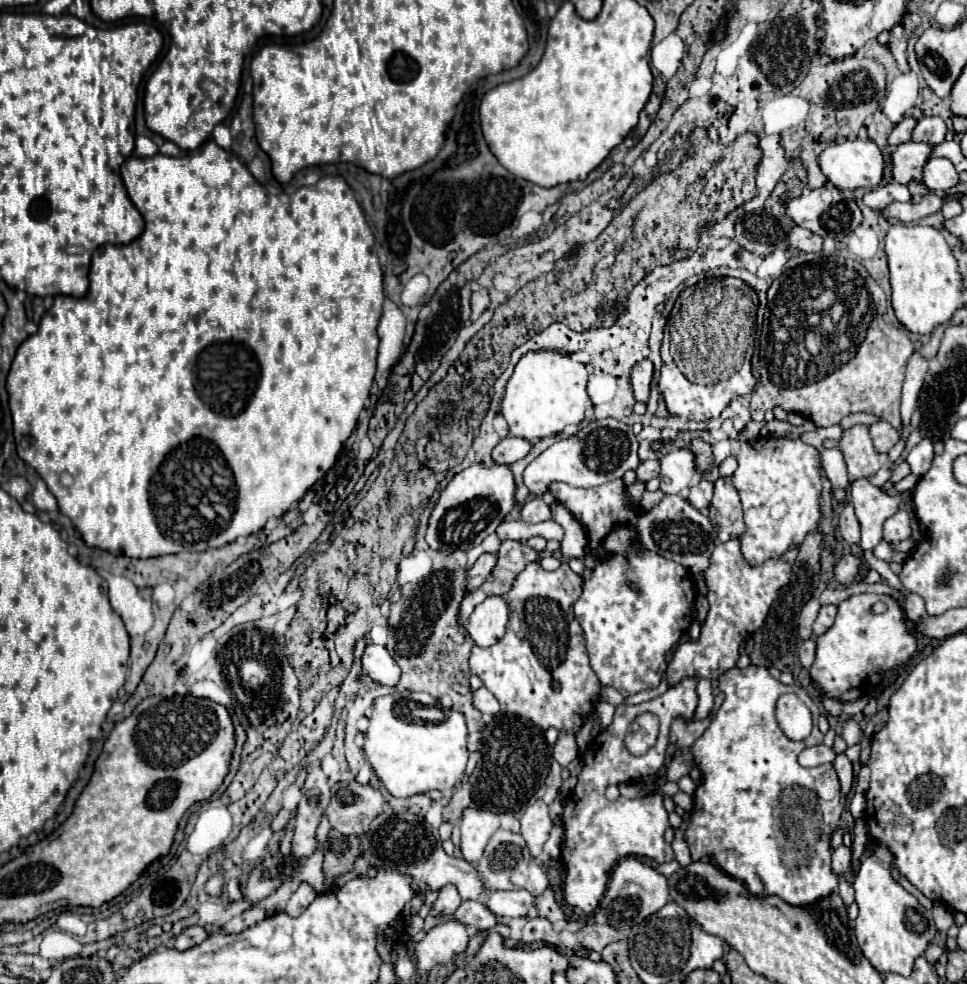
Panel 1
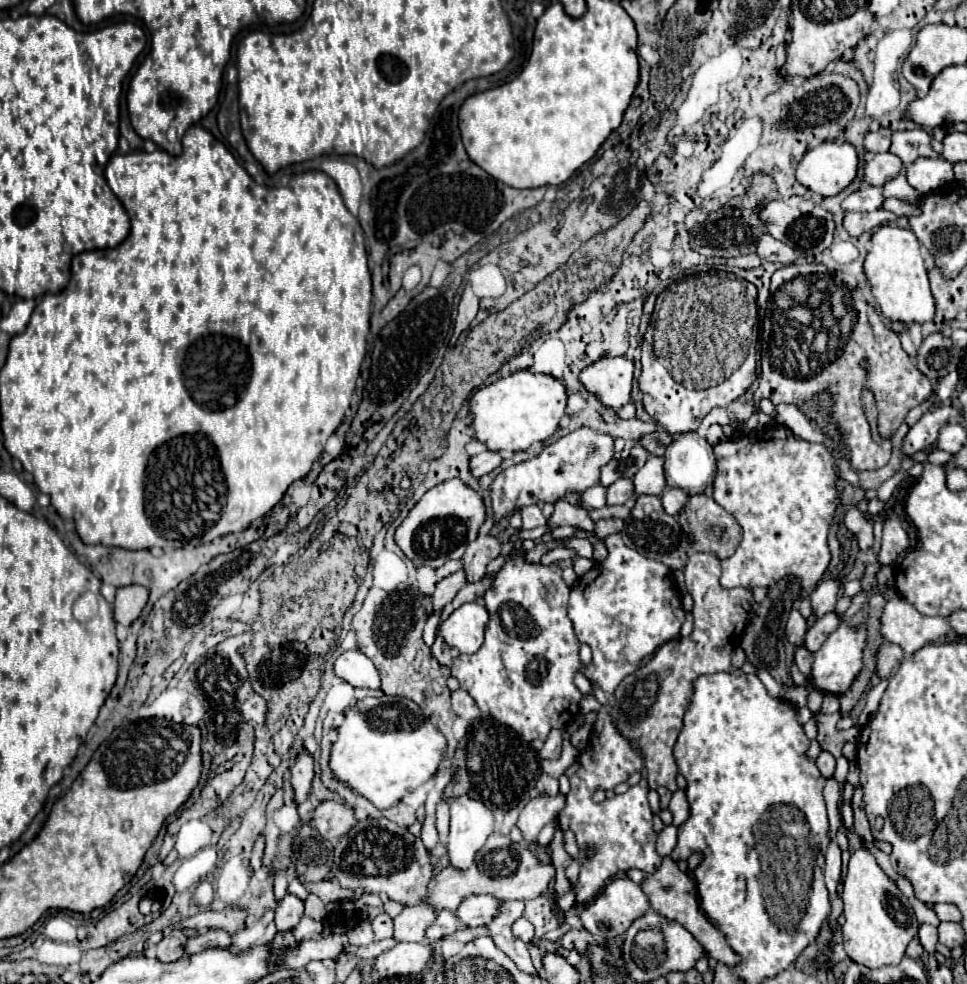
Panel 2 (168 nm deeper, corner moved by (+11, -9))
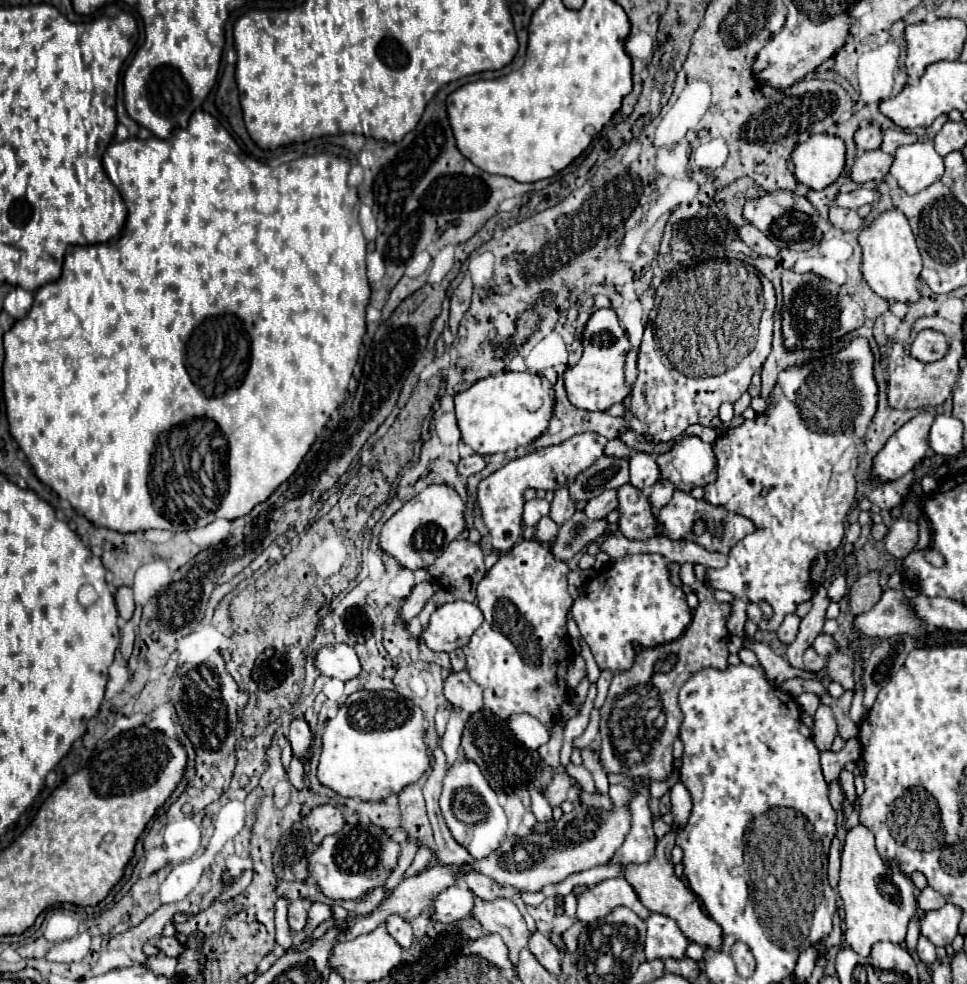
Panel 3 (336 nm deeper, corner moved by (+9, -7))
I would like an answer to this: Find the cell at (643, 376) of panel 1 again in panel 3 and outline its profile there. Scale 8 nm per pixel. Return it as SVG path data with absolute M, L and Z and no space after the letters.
M598 309L588 325L584 327L584 353L576 367L564 373L564 385L568 399L586 411L606 411L614 403L622 403L632 385L628 385L624 371L626 371L626 355L630 351L630 341L626 333L620 329L616 313L612 309Z

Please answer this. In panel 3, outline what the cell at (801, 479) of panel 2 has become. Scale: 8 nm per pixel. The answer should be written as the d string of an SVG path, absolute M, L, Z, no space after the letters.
M858 337L850 347L834 353L822 363L810 363L806 367L780 373L778 383L770 395L770 409L756 415L752 421L744 421L736 429L728 429L724 437L714 441L714 453L718 459L718 477L712 485L706 485L704 501L722 505L738 515L748 517L756 531L738 541L730 553L724 569L708 569L708 579L714 589L728 591L736 599L760 601L764 599L774 609L770 619L762 617L756 603L750 603L746 613L764 631L776 631L788 613L804 601L810 601L812 587L808 583L810 569L818 553L834 551L844 539L844 517L854 507L856 493L856 463L862 453L862 437L870 425L878 387L872 375L874 357L868 341Z

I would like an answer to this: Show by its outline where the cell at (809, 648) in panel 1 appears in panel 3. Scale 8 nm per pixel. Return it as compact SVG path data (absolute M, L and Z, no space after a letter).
M812 647L806 649L806 653L804 653L804 667L806 667L808 671L818 673L818 671L824 669L824 665L826 665L826 659L824 659L824 657L820 657Z

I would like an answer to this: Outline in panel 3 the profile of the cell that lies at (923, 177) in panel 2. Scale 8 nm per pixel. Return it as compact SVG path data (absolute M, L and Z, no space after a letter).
M928 139L902 145L894 155L890 175L906 193L918 193L940 181L944 175L944 159Z

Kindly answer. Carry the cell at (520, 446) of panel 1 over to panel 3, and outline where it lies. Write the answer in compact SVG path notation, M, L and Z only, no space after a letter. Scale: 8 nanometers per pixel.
M474 453L474 455L470 455L470 457L460 459L460 463L458 463L458 473L460 473L462 479L468 479L470 475L480 473L484 467L486 467L486 459L484 459L482 455Z

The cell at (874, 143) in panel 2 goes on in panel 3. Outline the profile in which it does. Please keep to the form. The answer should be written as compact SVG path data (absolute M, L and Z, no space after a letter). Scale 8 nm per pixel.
M866 127L866 129L858 129L854 135L854 141L858 145L858 149L878 149L882 145L882 131L878 127Z

